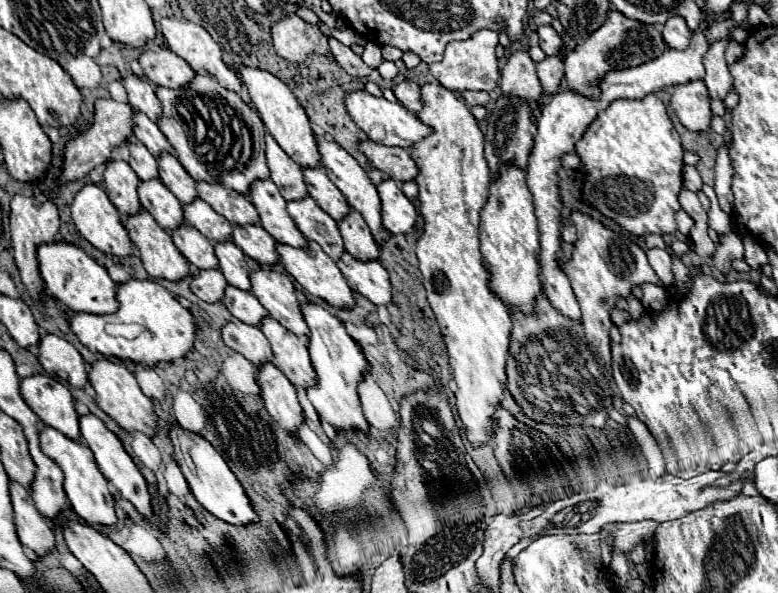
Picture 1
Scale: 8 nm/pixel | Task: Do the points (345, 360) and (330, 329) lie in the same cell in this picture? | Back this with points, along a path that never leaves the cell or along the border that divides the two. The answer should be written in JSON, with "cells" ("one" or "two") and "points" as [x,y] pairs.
{"cells":"one","points":[[342,343]]}

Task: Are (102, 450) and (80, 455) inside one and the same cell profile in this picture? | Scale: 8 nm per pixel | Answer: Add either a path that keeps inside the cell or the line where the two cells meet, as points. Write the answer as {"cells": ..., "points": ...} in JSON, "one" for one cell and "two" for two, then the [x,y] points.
{"cells":"two","points":[[80,439],[82,439],[82,441],[91,449],[97,468],[103,473],[103,476],[105,476],[105,478],[110,482],[111,486]]}

